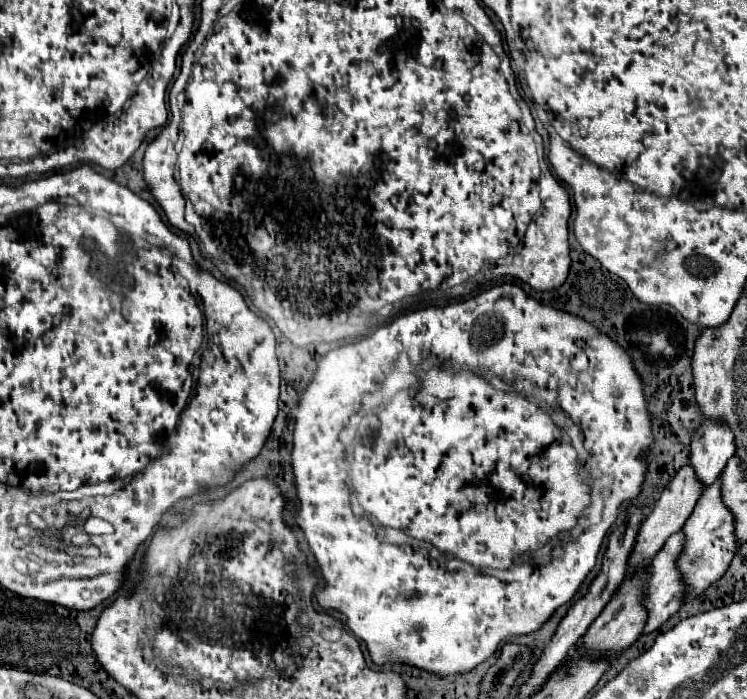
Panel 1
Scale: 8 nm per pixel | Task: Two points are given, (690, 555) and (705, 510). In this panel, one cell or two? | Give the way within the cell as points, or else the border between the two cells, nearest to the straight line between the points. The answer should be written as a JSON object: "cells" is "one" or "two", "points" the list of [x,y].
{"cells":"one","points":[[697,533]]}

